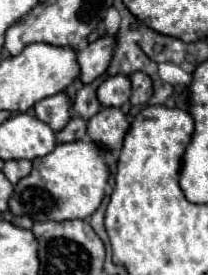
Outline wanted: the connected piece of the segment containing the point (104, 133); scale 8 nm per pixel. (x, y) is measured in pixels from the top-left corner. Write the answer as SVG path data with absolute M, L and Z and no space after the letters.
M101 108L97 116L89 118L87 134L95 144L117 154L123 146L127 130L129 130L129 120L121 108Z

